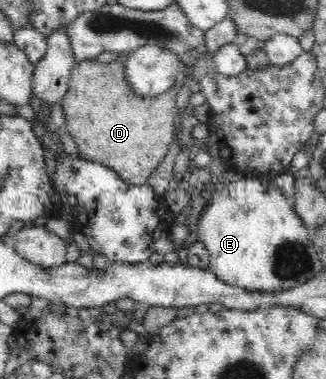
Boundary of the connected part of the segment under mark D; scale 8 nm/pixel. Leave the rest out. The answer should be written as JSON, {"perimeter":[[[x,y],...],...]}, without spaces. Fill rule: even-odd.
{"perimeter":[[[85,60],[73,68],[69,88],[61,102],[65,131],[73,137],[80,155],[107,165],[127,184],[145,184],[172,145],[177,134],[177,86],[159,96],[135,94],[125,79],[125,64]]]}

